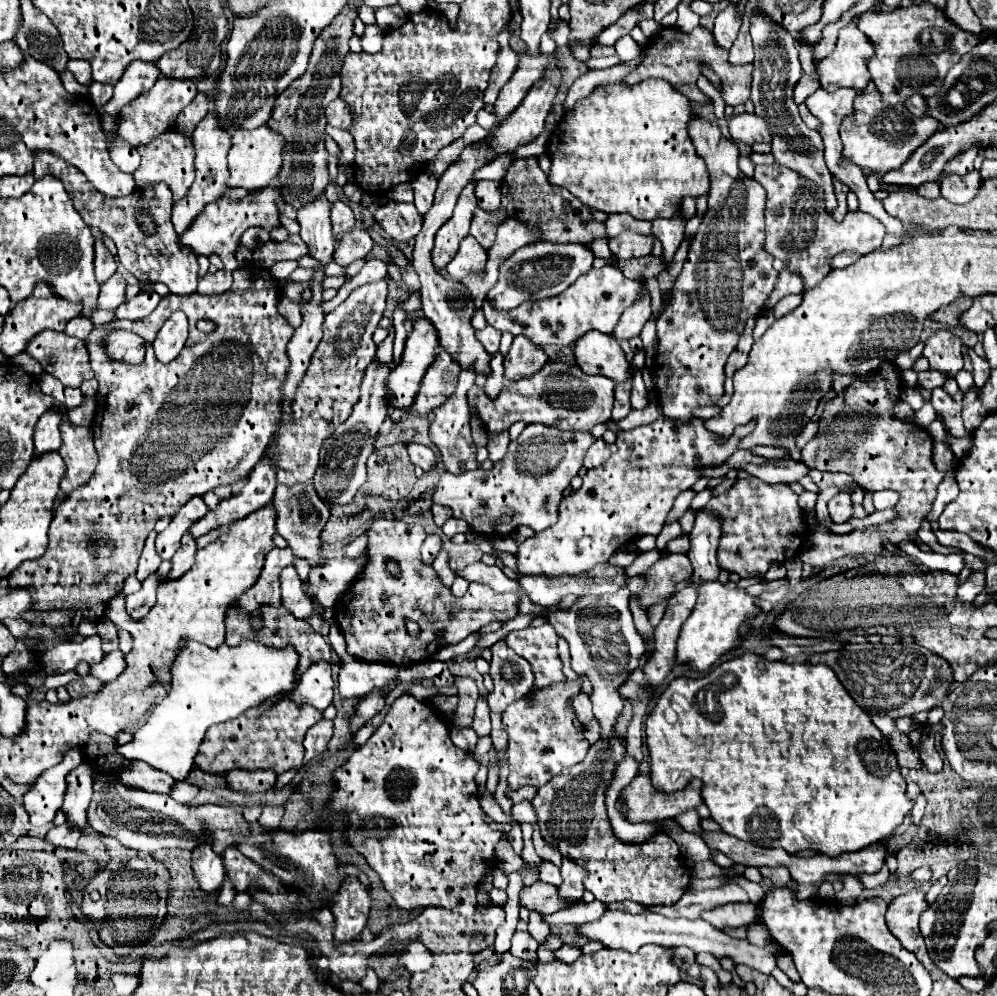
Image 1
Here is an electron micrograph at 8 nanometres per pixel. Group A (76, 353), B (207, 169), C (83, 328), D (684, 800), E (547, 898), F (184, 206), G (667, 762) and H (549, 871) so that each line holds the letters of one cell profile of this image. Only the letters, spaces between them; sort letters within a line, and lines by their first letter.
A
B F
C
D
E
G
H

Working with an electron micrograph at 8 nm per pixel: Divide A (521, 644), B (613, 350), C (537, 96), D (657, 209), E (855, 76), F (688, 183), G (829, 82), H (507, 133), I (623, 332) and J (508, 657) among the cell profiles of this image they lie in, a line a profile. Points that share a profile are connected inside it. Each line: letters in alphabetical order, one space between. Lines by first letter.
A
B
C H
D F
E G
I
J

